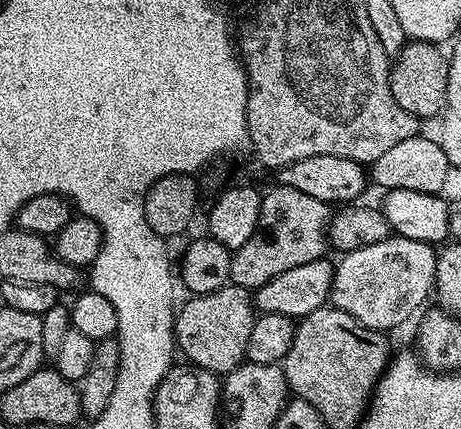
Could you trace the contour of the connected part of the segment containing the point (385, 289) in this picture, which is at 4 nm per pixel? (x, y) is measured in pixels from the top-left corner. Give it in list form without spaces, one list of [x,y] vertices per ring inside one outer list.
[[[396,236],[359,247],[336,263],[329,302],[336,310],[347,312],[347,316],[355,316],[367,328],[390,332],[403,325],[413,313],[416,315],[426,305],[424,302],[430,300],[437,257],[438,251],[430,243]]]

